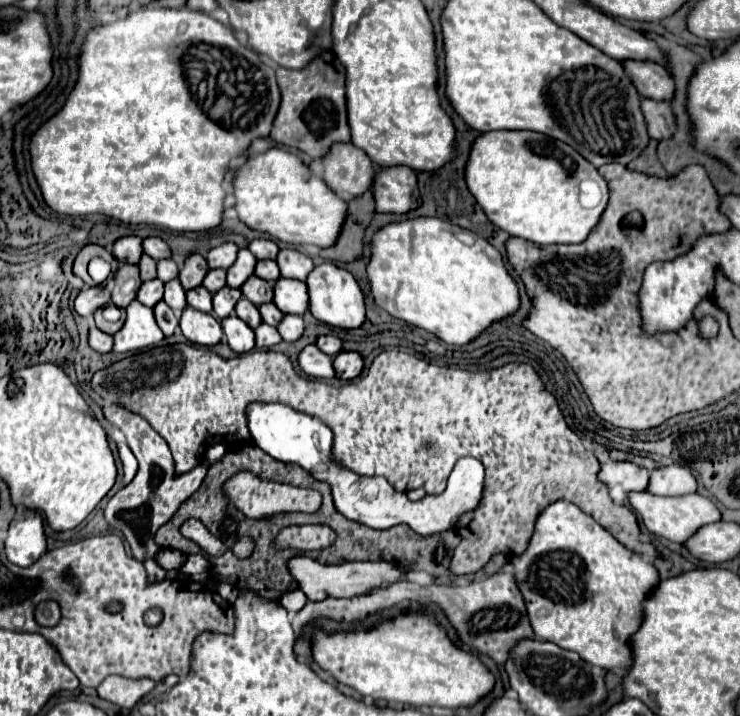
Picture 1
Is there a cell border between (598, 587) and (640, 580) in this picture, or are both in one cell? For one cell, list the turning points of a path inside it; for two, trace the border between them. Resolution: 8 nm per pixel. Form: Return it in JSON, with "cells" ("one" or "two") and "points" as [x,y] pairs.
{"cells":"one","points":[[631,596]]}

